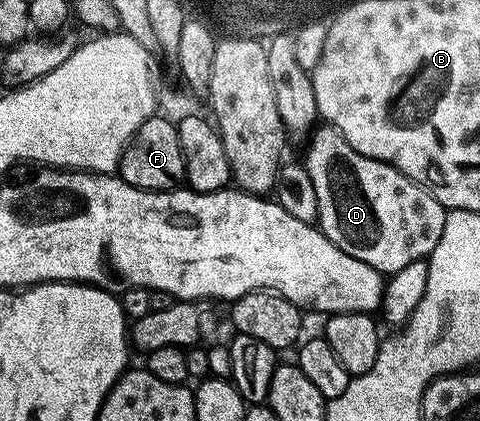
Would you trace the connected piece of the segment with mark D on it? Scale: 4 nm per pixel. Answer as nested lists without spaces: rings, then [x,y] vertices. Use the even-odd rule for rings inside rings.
[[[316,126],[307,141],[305,166],[313,181],[313,189],[317,189],[317,226],[325,237],[329,237],[329,241],[333,241],[333,245],[349,253],[349,257],[357,257],[357,261],[373,265],[373,269],[387,277],[405,269],[405,265],[413,265],[413,261],[430,257],[437,241],[441,241],[448,208],[439,204],[428,188],[420,187],[408,175],[402,175],[397,168],[380,159],[370,159],[357,153],[357,149],[353,149],[353,145],[349,145],[349,141],[345,141],[343,134],[333,126]]]

